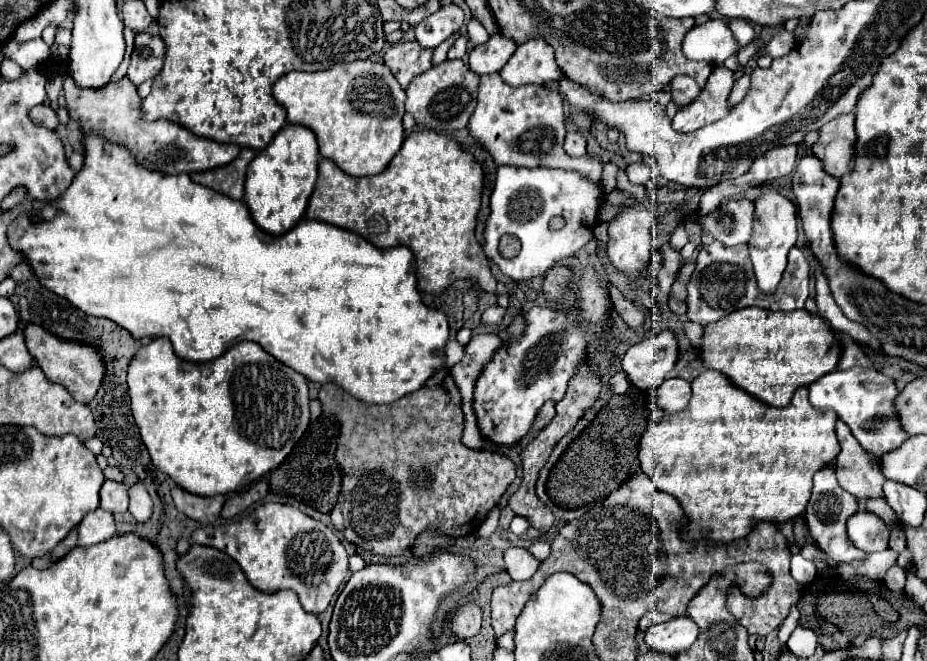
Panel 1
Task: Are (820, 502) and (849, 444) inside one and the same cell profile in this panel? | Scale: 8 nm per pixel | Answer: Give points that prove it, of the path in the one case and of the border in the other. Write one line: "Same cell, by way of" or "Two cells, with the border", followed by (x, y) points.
Two cells, with the border (834, 464), (840, 486), (859, 501)

